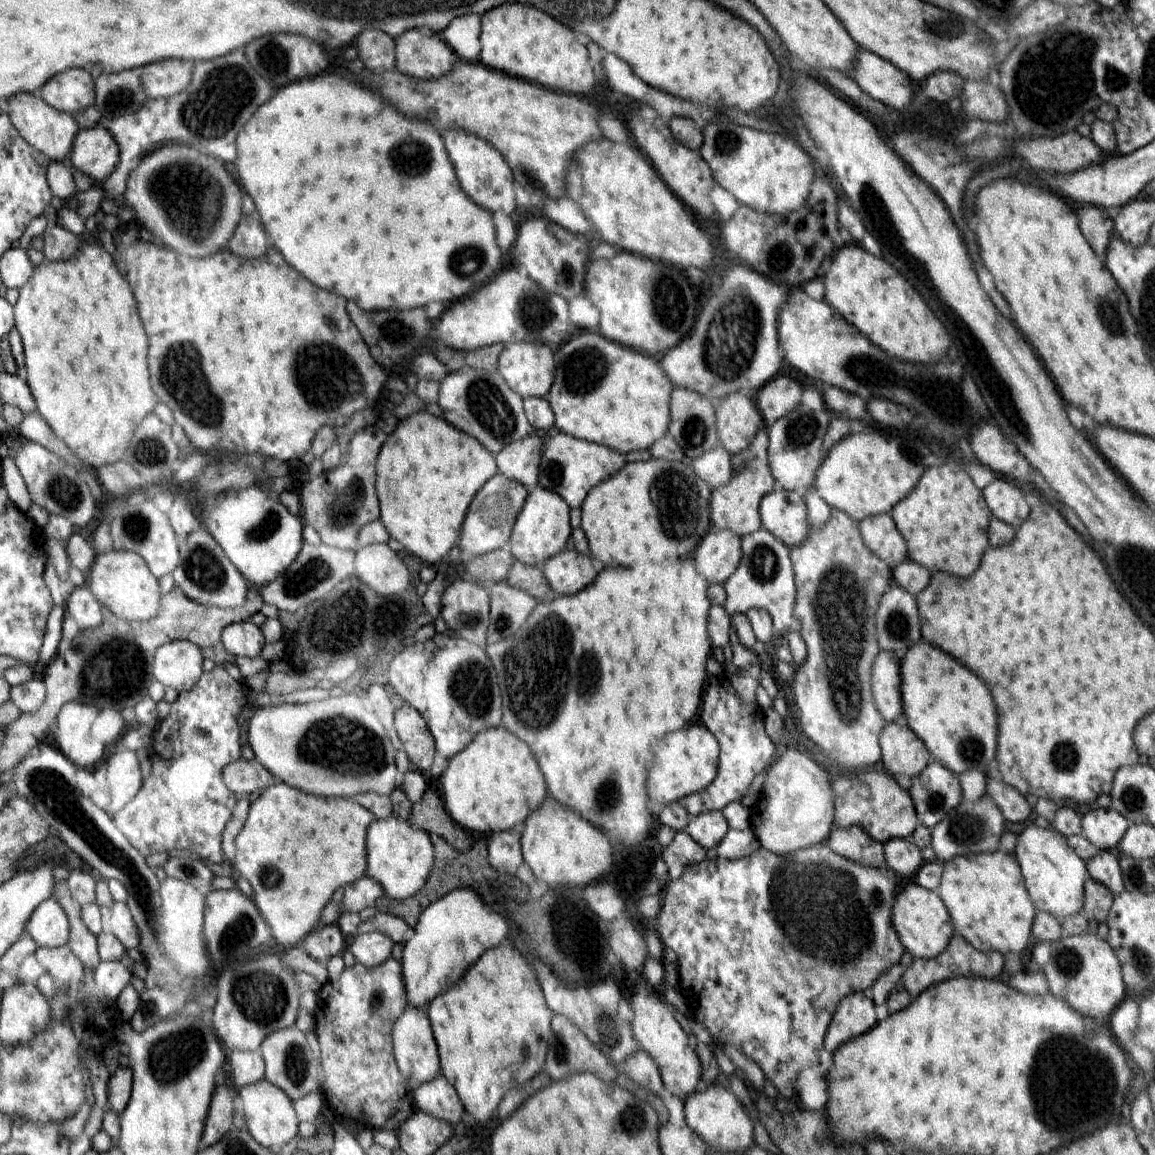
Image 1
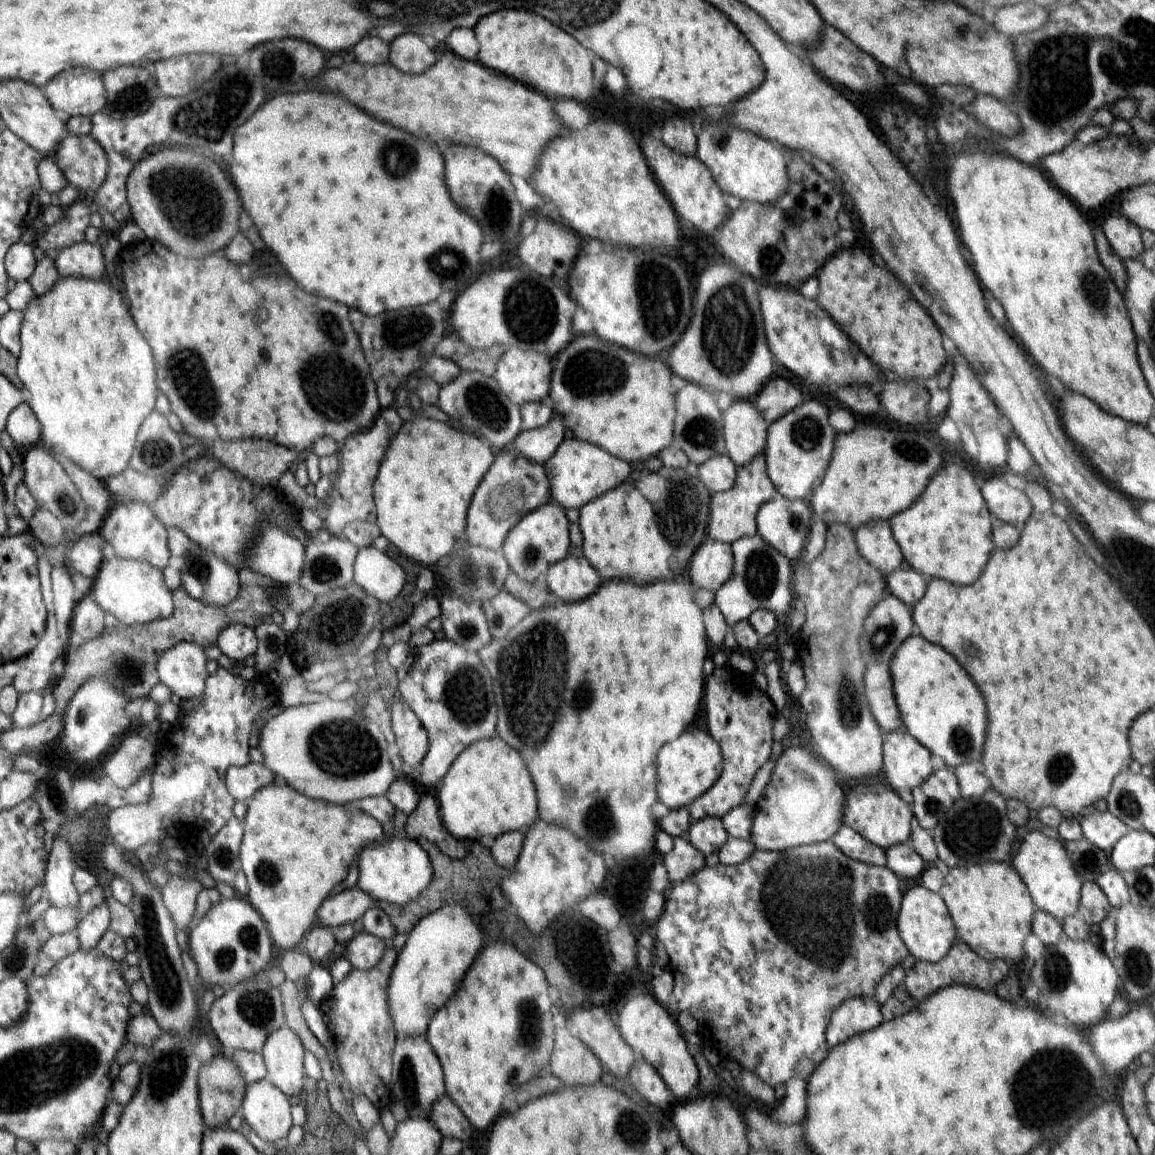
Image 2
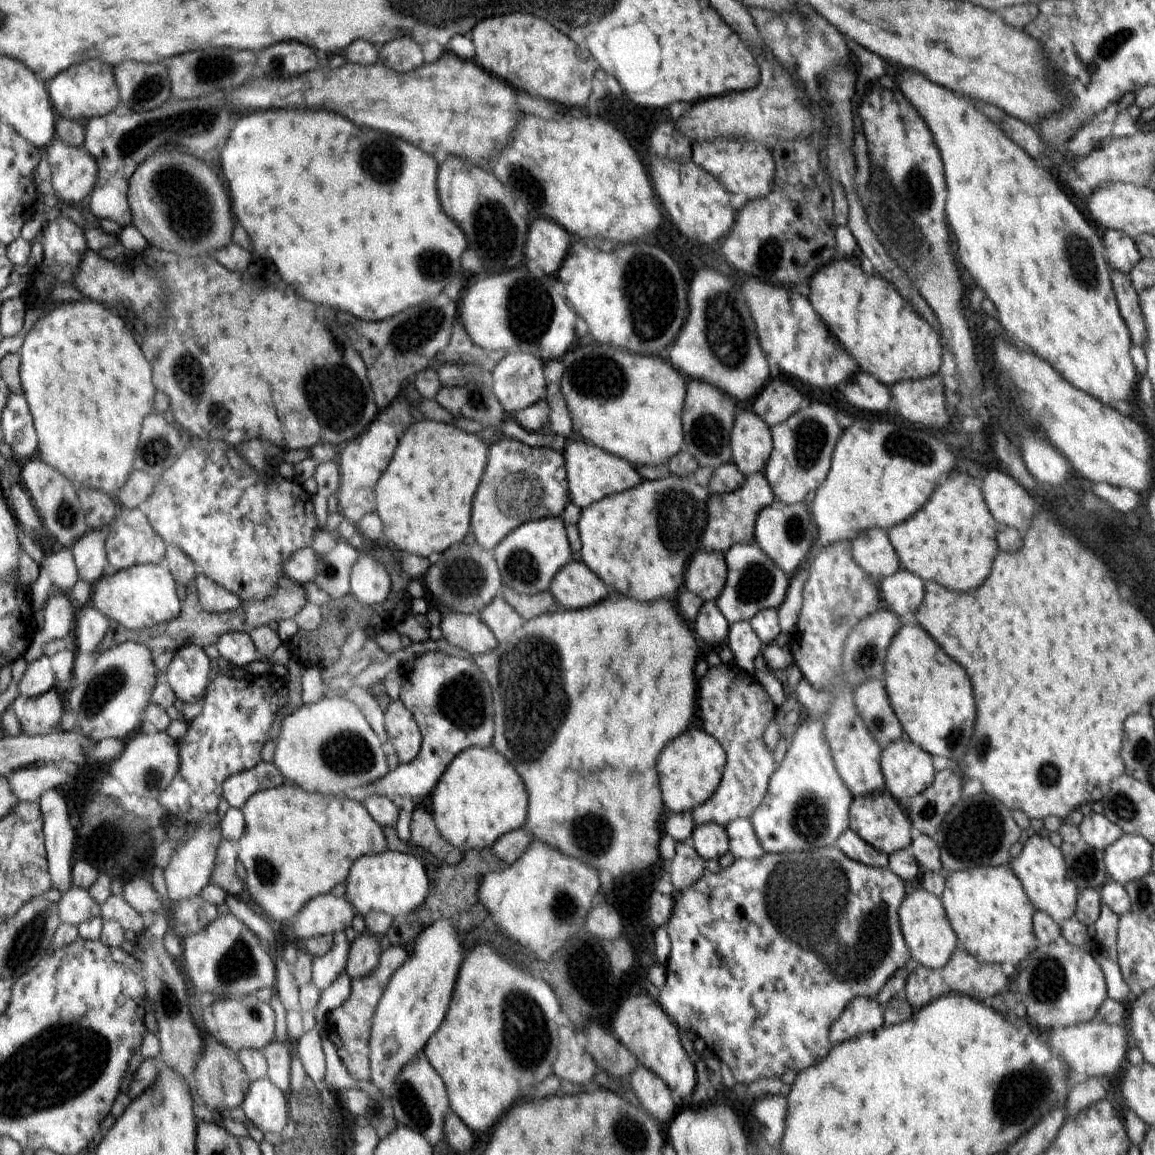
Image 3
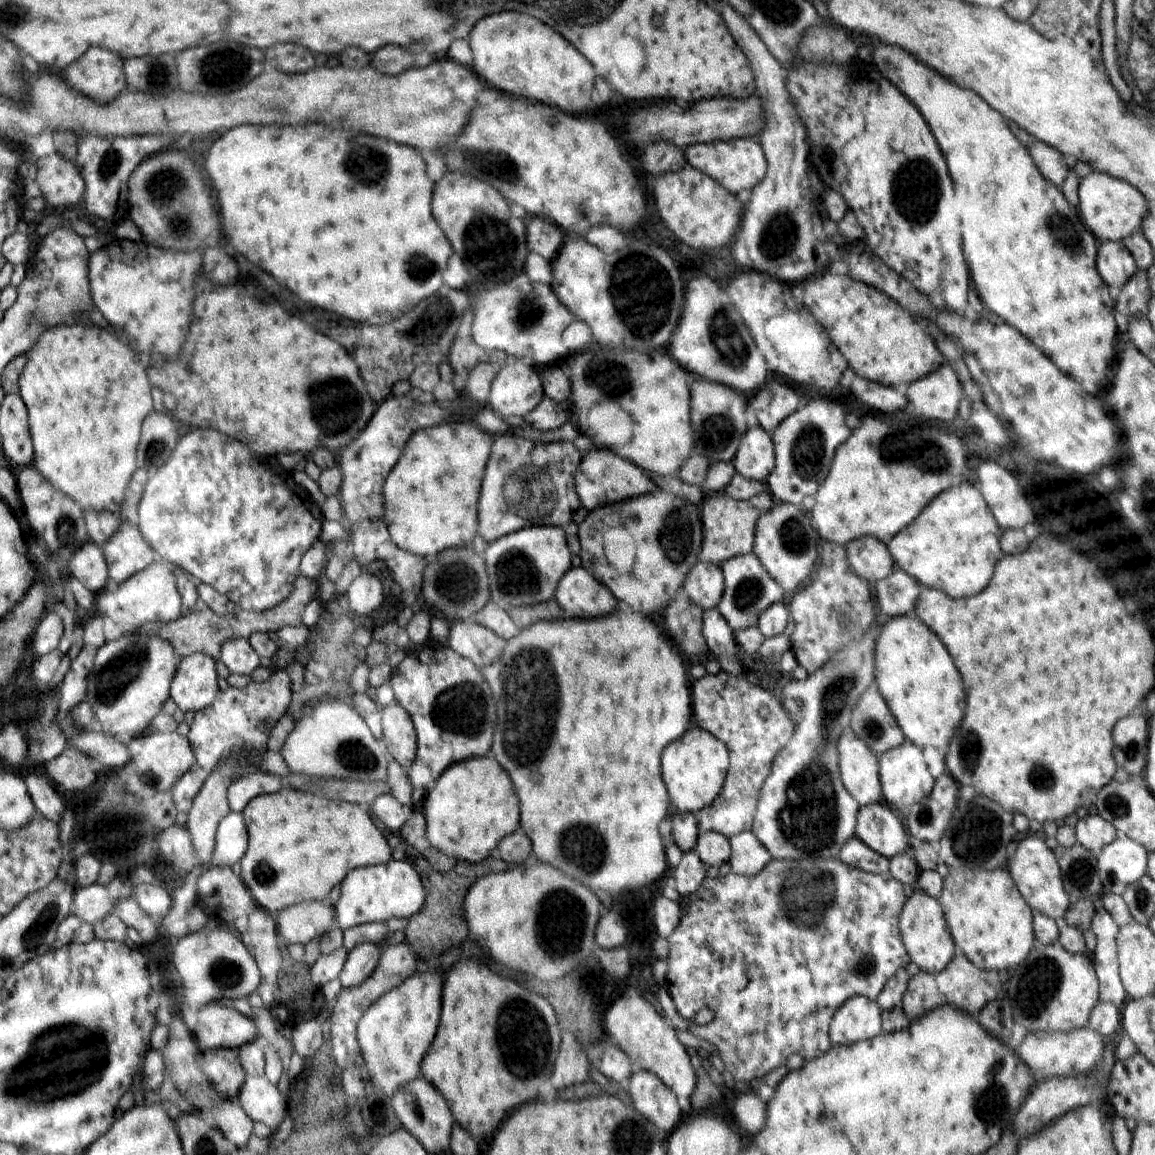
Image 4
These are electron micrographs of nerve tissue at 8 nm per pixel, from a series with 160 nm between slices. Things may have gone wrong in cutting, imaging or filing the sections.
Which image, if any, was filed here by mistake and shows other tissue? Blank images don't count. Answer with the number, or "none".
none

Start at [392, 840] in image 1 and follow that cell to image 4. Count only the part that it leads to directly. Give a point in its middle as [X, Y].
[382, 893]

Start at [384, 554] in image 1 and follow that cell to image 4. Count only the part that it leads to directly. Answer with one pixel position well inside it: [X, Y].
[366, 593]

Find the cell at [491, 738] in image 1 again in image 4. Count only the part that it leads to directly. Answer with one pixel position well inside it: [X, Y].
[474, 807]

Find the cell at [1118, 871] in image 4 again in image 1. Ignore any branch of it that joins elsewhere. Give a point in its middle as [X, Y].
[1141, 841]

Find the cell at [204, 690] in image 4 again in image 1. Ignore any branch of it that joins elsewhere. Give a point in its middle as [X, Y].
[178, 665]

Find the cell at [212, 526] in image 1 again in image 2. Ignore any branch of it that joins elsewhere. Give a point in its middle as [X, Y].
[277, 555]

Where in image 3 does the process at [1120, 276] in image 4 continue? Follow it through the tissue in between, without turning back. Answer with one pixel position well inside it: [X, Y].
[1121, 252]

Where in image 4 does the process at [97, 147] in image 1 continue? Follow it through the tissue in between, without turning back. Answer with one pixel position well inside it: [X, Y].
[60, 182]

